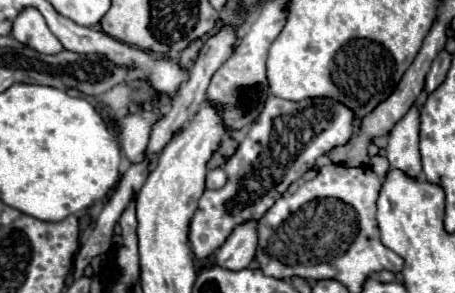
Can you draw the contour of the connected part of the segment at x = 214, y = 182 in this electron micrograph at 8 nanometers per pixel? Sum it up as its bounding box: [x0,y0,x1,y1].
[206,168,226,190]

